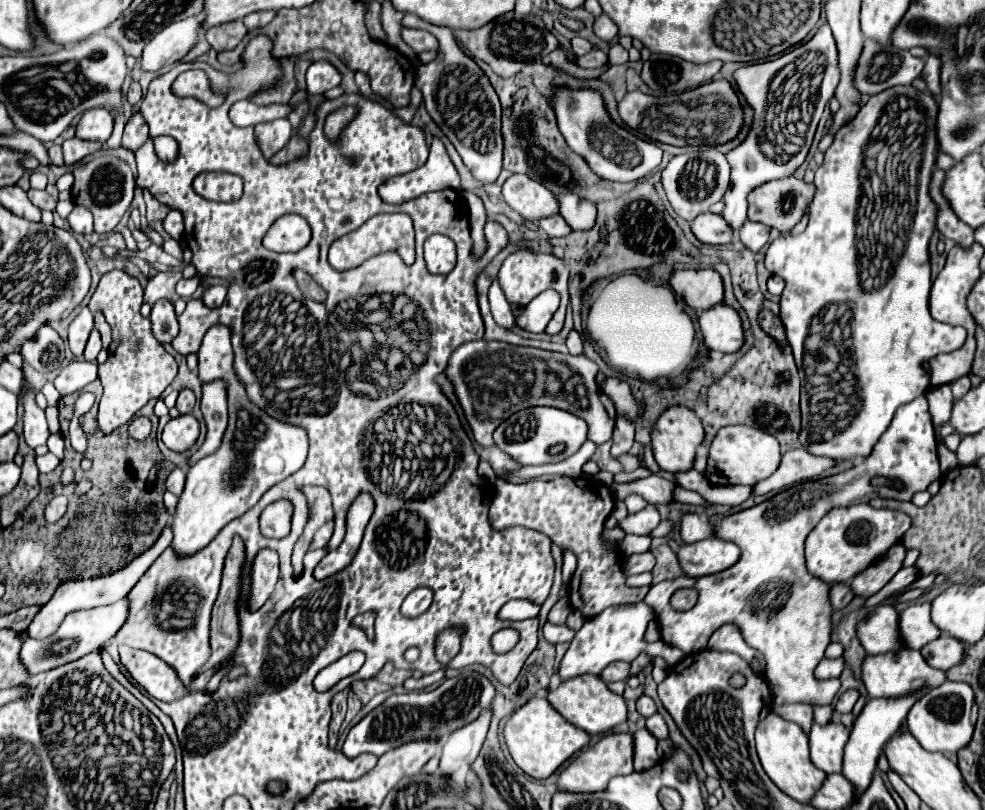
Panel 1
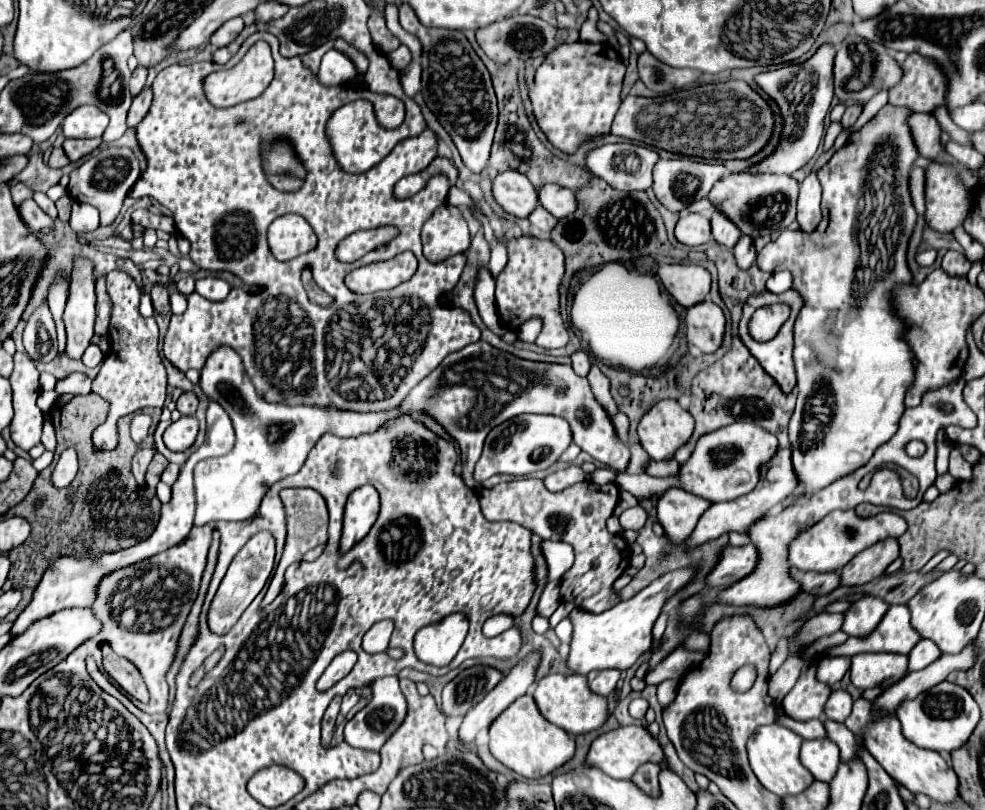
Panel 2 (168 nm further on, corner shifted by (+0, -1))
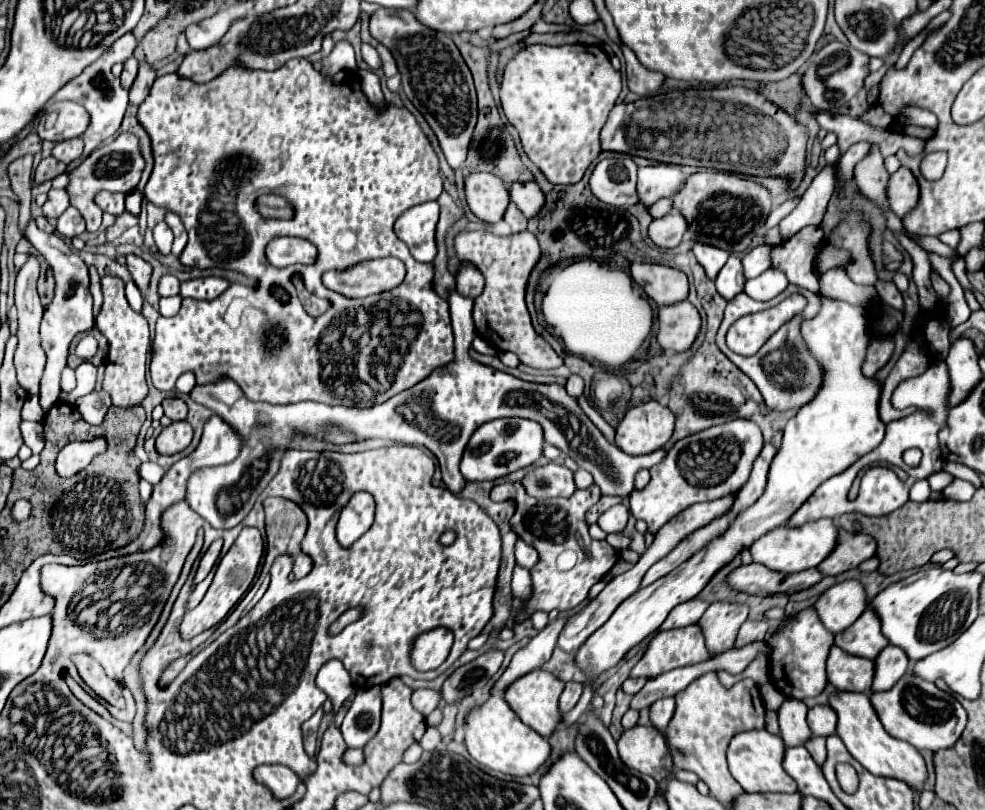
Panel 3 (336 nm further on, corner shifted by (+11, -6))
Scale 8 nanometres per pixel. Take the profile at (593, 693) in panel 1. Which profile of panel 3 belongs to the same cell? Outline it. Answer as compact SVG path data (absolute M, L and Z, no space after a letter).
M532 670L528 672L524 678L518 678L516 682L512 682L504 694L506 702L510 704L510 708L522 718L524 724L528 724L530 728L534 728L540 736L550 738L550 734L560 726L562 722L562 714L560 714L560 694L564 692L564 682L558 680L554 674L546 672L546 670Z

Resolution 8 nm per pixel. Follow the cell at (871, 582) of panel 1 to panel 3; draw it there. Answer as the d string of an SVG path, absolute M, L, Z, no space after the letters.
M842 528L834 552L818 566L824 576L838 576L842 572L858 568L864 560L876 556L876 540L866 534L850 534Z

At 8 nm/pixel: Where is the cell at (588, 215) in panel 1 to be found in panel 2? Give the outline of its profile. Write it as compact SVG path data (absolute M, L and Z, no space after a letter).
M543 185L537 189L539 205L545 207L553 217L561 219L575 211L575 193L559 185Z

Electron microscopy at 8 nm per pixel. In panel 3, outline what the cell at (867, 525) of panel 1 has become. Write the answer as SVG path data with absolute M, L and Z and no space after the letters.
M824 518L824 520L808 522L800 528L780 526L776 530L770 530L768 534L764 534L756 542L752 542L750 554L752 554L754 562L760 562L760 564L764 564L776 572L794 574L800 570L818 568L818 564L824 562L824 558L828 558L828 554L832 554L836 542L838 542L838 526L834 524L834 520Z

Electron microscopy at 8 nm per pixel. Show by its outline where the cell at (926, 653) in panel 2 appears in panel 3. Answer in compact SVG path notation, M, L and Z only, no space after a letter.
M886 646L876 658L876 678L872 684L872 692L882 692L892 688L908 670L910 658L898 646Z

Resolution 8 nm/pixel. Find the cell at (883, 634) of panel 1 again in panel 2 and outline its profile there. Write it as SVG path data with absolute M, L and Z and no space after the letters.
M863 595L851 607L843 613L843 625L841 631L845 631L851 637L865 637L879 625L883 619L883 613L889 609L889 605L873 595Z

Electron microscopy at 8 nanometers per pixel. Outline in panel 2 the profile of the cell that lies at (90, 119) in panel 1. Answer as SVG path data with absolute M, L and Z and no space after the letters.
M81 105L65 117L65 121L61 123L61 131L65 137L73 137L73 139L101 137L107 123L109 123L109 117L99 107Z

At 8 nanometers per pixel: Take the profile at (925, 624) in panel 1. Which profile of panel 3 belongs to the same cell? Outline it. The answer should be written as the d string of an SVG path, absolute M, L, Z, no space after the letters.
M868 608L848 630L834 636L834 644L848 654L876 660L876 654L880 654L880 650L890 642L882 634L880 618L876 618L876 612Z

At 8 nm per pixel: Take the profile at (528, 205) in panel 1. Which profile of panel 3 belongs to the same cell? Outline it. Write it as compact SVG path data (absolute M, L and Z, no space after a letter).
M476 172L476 174L470 174L470 176L466 178L466 200L468 200L470 210L472 210L480 220L494 224L494 222L500 222L500 220L504 218L504 210L506 210L508 204L510 204L508 186L506 186L500 178L492 176L492 174L488 174L488 172Z

